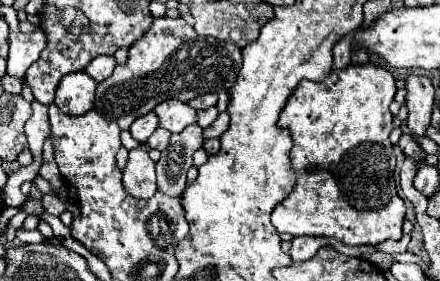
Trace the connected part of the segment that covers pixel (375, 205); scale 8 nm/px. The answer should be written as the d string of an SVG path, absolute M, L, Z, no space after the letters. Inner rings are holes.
M375 63L349 65L339 71L333 69L325 81L315 83L303 79L297 85L293 97L289 97L279 115L279 125L291 129L295 143L291 149L291 167L297 177L291 195L287 195L271 213L271 223L279 233L289 233L293 237L335 237L345 245L377 245L387 239L403 237L405 203L395 189L395 153L389 141L389 133L393 131L389 105L395 91L393 75Z

